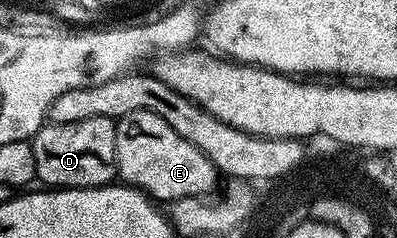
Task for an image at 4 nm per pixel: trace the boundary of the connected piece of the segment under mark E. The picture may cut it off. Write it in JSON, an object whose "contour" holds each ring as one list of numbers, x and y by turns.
{"contour":[[128,112,115,121,114,127,117,177,125,185,138,187,143,194,149,194,162,204,175,202,177,198,184,196,206,196,219,185,220,175,212,160,208,160,208,156,204,156,204,152,200,152,196,144,184,140,180,132,176,132,164,119,156,116,156,112]]}

